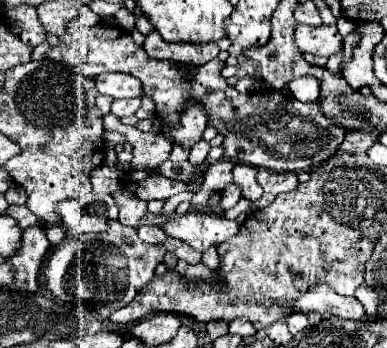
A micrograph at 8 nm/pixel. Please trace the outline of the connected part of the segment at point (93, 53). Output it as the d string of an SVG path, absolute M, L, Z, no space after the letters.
M97 24L91 28L69 26L67 34L61 36L61 46L51 48L47 52L47 58L55 60L55 62L69 64L69 66L83 66L83 76L87 76L87 78L95 78L101 72L125 72L129 76L135 76L143 84L143 96L147 96L155 102L157 116L171 128L179 126L179 118L181 118L181 114L185 114L185 102L187 100L197 102L201 106L201 110L207 114L207 126L213 126L217 130L217 134L221 134L225 138L225 142L223 142L225 156L233 158L233 162L239 162L239 164L267 168L273 172L301 172L301 170L311 172L315 166L325 162L339 148L339 144L345 138L343 126L335 124L333 118L325 116L321 112L319 102L299 102L289 94L289 90L285 94L275 88L271 88L271 92L269 90L253 90L247 94L239 94L235 90L235 86L231 86L227 82L227 78L223 78L223 74L221 74L221 70L225 68L223 60L215 58L203 66L183 66L183 64L173 64L171 60L153 60L147 56L143 46L137 46L133 42L129 32L119 32L119 28L115 28L115 26L111 26L111 30L115 36L103 34L103 24Z

